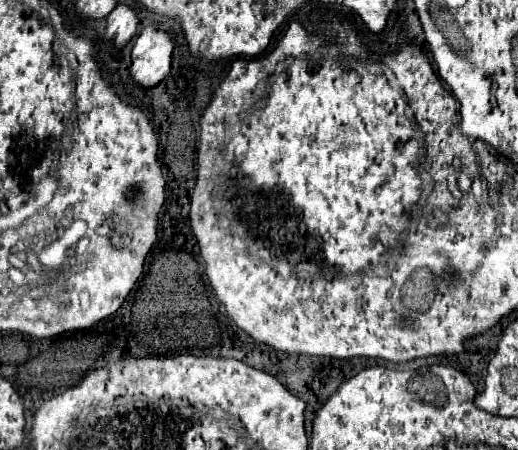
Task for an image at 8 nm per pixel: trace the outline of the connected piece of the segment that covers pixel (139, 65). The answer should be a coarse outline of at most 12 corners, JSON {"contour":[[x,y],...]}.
{"contour":[[156,25],[132,49],[132,79],[158,85],[172,67],[174,43]]}

